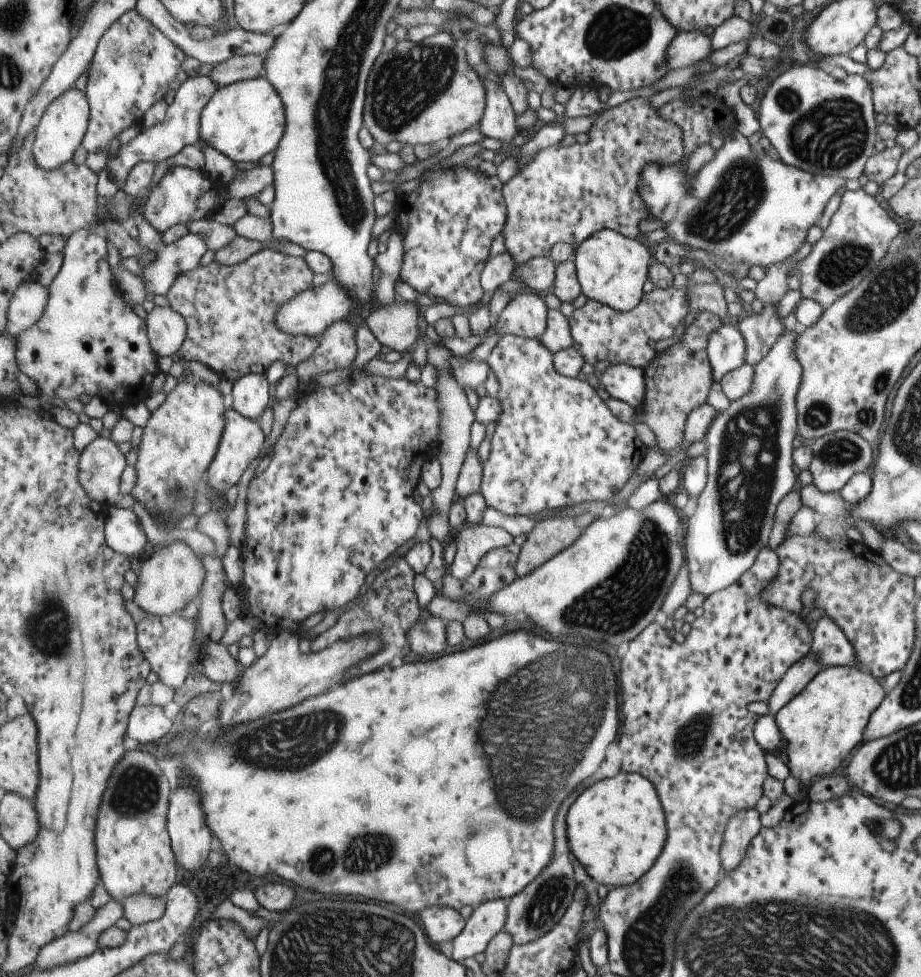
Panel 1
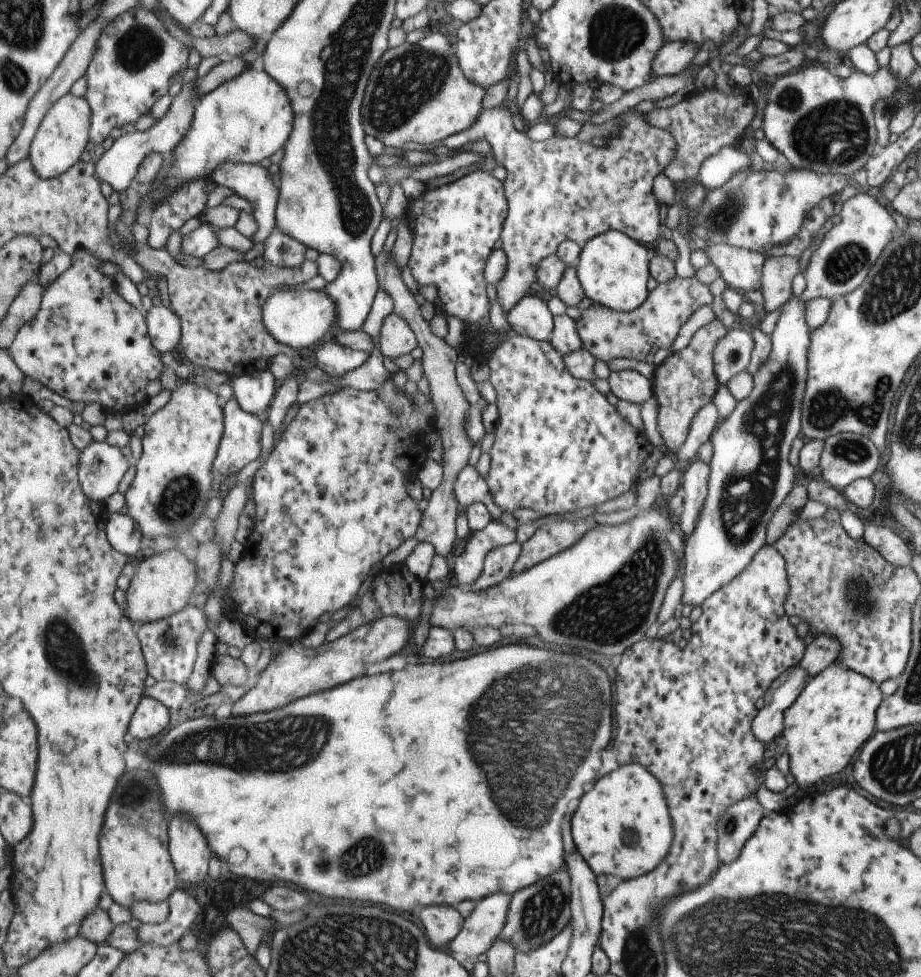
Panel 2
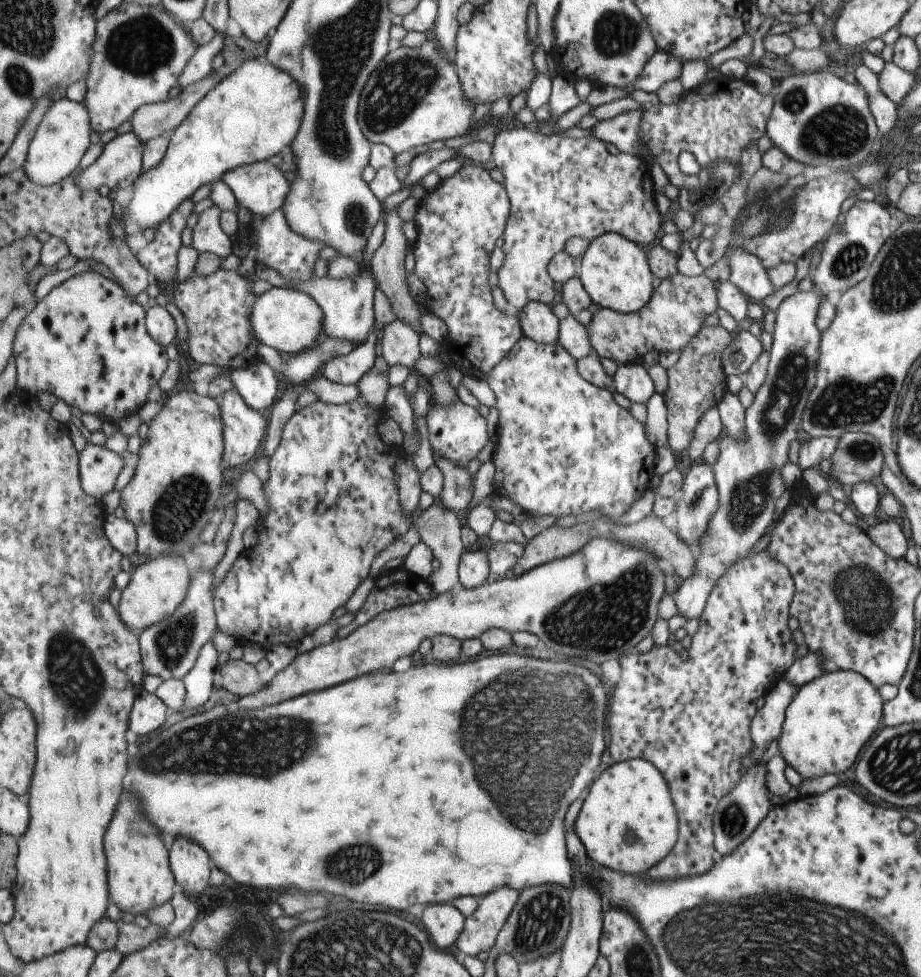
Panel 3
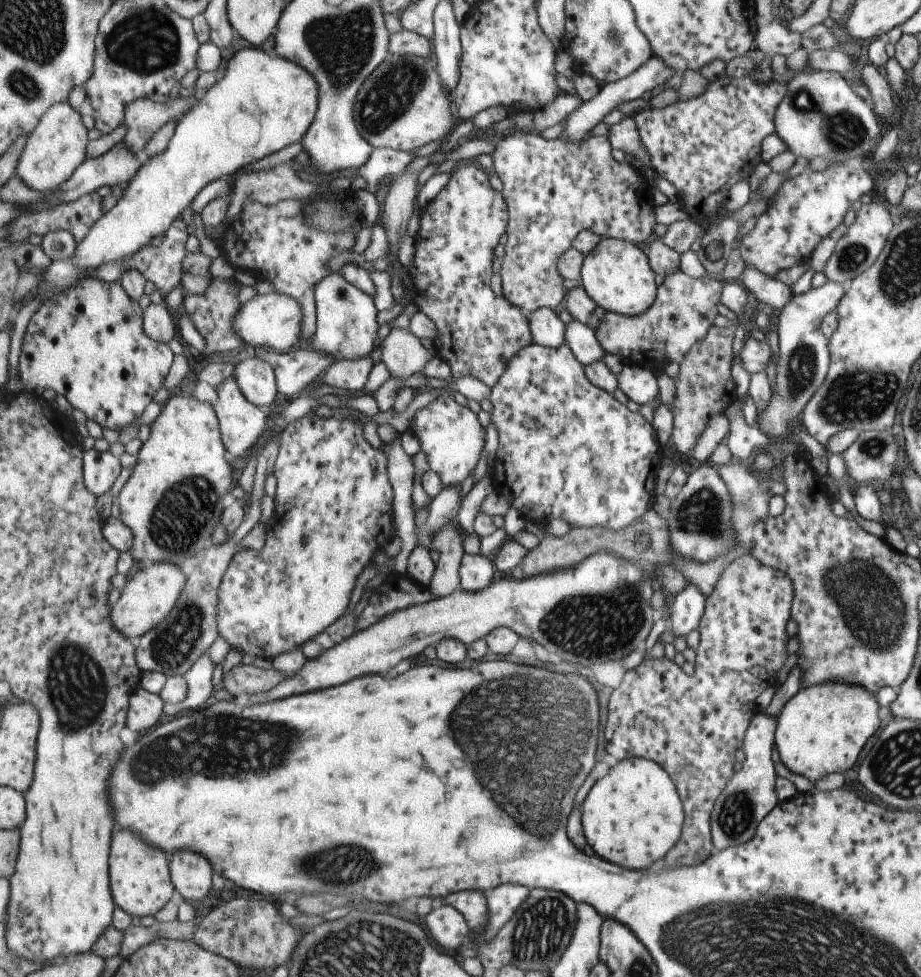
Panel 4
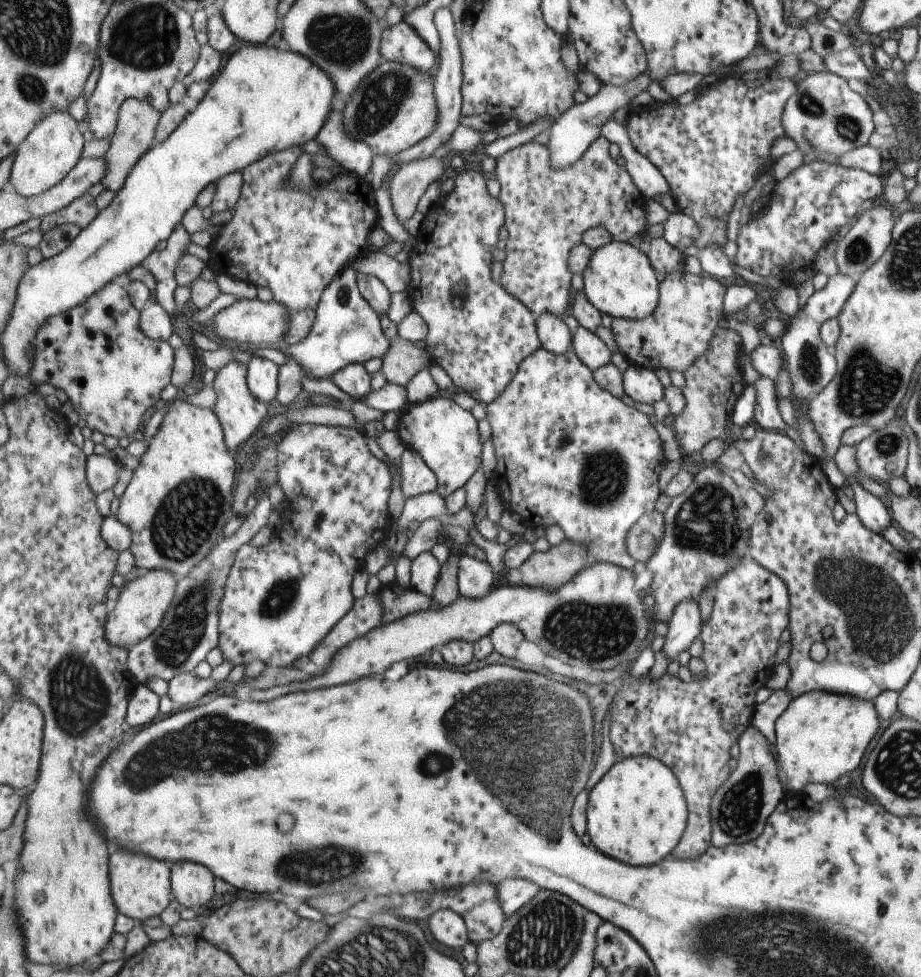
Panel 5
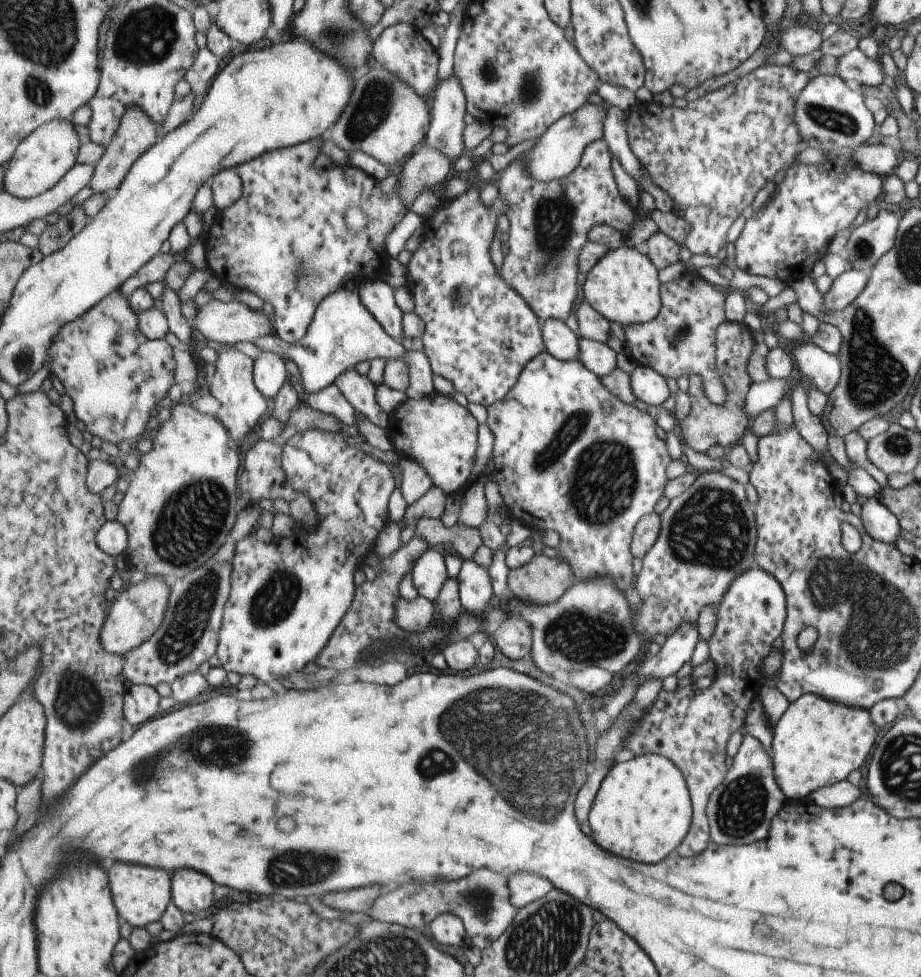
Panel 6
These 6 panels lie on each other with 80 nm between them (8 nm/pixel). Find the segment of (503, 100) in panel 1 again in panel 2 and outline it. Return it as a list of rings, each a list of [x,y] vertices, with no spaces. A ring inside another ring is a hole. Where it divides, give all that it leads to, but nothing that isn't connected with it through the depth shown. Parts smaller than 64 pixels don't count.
[[[644,100],[636,104],[635,107],[627,109],[619,113],[616,117],[610,119],[609,121],[604,122],[599,126],[591,126],[591,124],[582,124],[578,133],[574,137],[567,138],[554,138],[549,137],[543,141],[533,141],[529,140],[529,136],[526,134],[526,130],[519,131],[515,126],[513,126],[513,109],[509,105],[508,108],[503,108],[502,105],[498,107],[492,107],[484,110],[477,118],[477,122],[471,126],[469,130],[463,130],[459,134],[453,134],[445,140],[438,142],[439,145],[444,146],[448,149],[456,149],[462,144],[468,141],[474,141],[475,139],[481,138],[489,142],[493,148],[491,151],[494,154],[494,158],[499,166],[503,166],[507,170],[507,177],[504,181],[504,187],[506,188],[506,197],[509,200],[510,212],[506,220],[505,227],[502,232],[502,246],[504,251],[508,256],[508,269],[507,274],[503,280],[499,281],[499,284],[496,286],[496,298],[498,303],[502,307],[502,310],[509,312],[513,307],[517,307],[517,304],[526,298],[531,290],[531,286],[538,282],[536,275],[537,265],[541,260],[545,259],[549,255],[553,255],[554,252],[559,247],[563,241],[573,241],[576,242],[580,247],[585,244],[589,239],[595,238],[597,235],[601,235],[605,231],[619,231],[622,232],[625,236],[628,236],[631,240],[634,240],[636,243],[649,244],[649,242],[654,243],[655,239],[660,237],[661,226],[659,225],[658,214],[658,202],[655,200],[653,193],[651,192],[651,183],[653,177],[657,173],[661,173],[662,170],[672,161],[675,156],[675,147],[676,142],[674,141],[673,136],[669,131],[665,131],[660,128],[652,127],[648,120],[646,119],[646,114],[652,112],[656,107],[654,100]],[[589,138],[603,138],[606,140],[605,146],[591,146],[587,143]]]

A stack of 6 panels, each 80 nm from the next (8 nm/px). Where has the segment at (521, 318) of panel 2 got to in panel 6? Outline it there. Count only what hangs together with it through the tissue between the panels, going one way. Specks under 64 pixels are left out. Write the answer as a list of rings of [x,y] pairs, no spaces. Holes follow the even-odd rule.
[[[547,319],[543,322],[543,341],[547,353],[557,360],[571,362],[579,358],[579,337],[563,321]]]

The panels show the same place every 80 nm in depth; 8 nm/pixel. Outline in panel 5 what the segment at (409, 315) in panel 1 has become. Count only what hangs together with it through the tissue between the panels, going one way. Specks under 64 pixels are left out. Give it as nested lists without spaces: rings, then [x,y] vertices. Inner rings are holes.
[[[398,334],[392,338],[391,350],[382,359],[381,370],[387,382],[407,386],[421,370],[429,369],[433,363],[427,348],[419,348]]]

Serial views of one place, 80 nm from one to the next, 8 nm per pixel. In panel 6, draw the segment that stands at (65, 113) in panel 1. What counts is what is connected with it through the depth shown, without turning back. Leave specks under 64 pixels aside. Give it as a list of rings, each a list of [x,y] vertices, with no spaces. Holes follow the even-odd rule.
[[[55,120],[37,128],[13,155],[7,166],[4,190],[21,199],[40,196],[54,188],[77,164],[82,145],[74,124]]]

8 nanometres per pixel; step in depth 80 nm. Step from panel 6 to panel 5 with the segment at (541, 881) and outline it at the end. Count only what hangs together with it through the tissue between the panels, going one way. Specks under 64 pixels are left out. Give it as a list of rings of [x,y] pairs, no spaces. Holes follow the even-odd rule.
[[[511,878],[497,885],[499,904],[505,912],[505,916],[511,918],[525,904],[529,904],[543,888],[531,880],[525,878]]]

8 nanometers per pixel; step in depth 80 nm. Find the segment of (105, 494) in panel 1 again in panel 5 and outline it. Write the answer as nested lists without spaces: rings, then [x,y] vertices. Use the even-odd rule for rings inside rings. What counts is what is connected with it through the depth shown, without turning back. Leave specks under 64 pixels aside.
[[[92,454],[88,456],[87,481],[90,488],[101,494],[105,490],[112,490],[113,486],[119,482],[121,476],[121,464],[109,454],[99,456]]]

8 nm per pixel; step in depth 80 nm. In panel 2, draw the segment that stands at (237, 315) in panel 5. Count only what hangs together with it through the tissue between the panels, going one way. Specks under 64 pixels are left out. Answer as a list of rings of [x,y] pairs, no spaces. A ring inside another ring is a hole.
[[[281,291],[270,297],[264,306],[264,323],[268,331],[279,342],[298,351],[303,348],[312,349],[313,344],[321,342],[335,322],[338,322],[337,302],[327,291]]]

